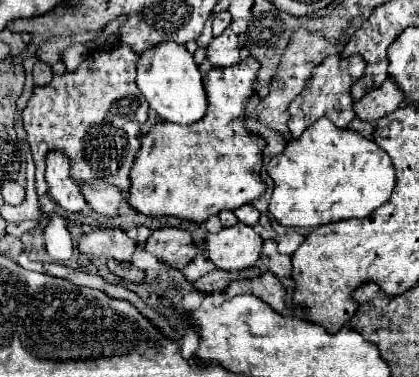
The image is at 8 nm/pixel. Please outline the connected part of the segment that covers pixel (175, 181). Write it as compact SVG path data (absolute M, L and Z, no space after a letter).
M244 59L230 67L214 67L204 77L204 87L208 95L206 115L192 125L174 125L174 123L156 123L146 135L140 137L140 151L136 155L134 167L130 171L130 205L144 215L174 215L180 219L202 223L210 215L218 215L222 209L234 211L244 203L252 203L266 191L266 183L260 177L262 169L262 151L266 141L246 129L246 103L254 95L256 75L260 63L256 59Z

